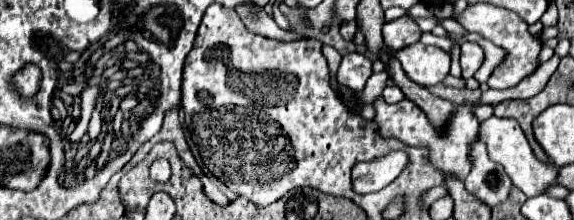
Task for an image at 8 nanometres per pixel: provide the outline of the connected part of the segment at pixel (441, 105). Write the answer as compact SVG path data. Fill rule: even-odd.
M394 55L388 57L384 71L402 89L402 93L410 101L414 101L420 109L424 109L424 113L430 117L430 121L434 121L434 125L442 125L442 121L446 121L446 117L450 117L450 113L454 113L454 105L450 101L432 95L428 89L422 89L420 85L414 85L414 81L410 81L402 73L402 67L398 65L398 59Z

